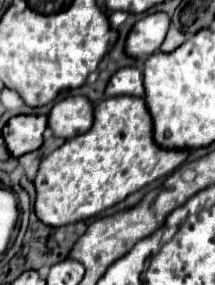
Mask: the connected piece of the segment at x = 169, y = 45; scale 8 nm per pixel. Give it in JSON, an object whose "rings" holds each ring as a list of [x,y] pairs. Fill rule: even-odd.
{"rings":[[[170,27],[168,33],[166,33],[164,43],[160,45],[160,51],[162,51],[162,53],[172,53],[172,51],[174,51],[176,47],[180,47],[184,41],[186,41],[184,33],[182,33],[180,29],[176,29],[176,27]]]}

